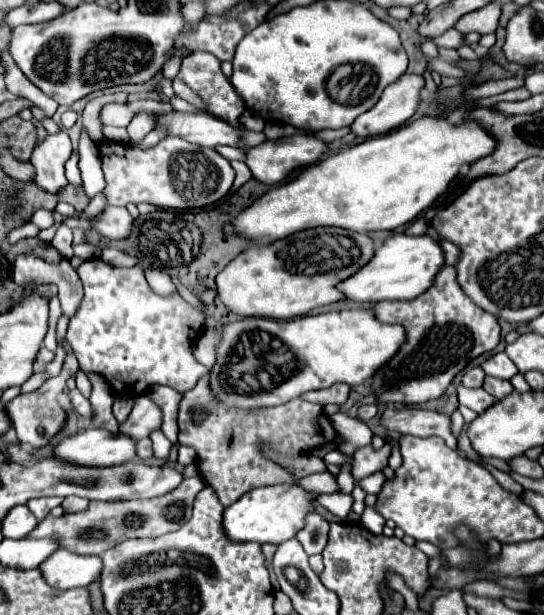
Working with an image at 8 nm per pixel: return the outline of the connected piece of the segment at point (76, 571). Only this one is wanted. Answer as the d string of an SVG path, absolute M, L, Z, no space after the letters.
M56 550L40 566L44 582L56 590L70 590L90 584L100 576L100 558L98 556L80 556L68 550Z

